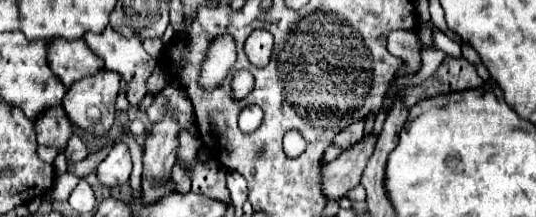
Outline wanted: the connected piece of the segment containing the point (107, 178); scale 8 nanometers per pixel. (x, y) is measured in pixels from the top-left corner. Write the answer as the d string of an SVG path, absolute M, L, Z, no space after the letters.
M114 143L108 157L98 165L98 179L106 187L124 185L132 171L132 159L126 143Z

